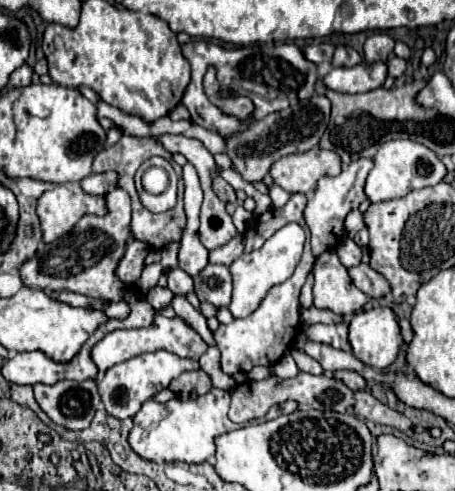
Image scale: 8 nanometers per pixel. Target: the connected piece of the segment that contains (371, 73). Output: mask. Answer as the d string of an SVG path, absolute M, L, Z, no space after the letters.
M360 63L354 67L340 67L332 69L324 83L328 89L340 91L340 93L366 93L372 89L378 89L384 85L388 75L386 63Z

